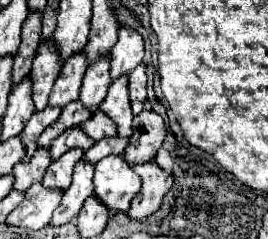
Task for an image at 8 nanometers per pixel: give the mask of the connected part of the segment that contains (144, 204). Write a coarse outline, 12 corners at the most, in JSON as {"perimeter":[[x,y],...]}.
{"perimeter":[[156,162],[134,164],[142,188],[126,214],[142,220],[160,210],[172,174]]}

